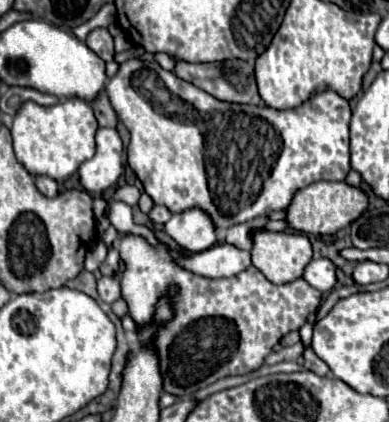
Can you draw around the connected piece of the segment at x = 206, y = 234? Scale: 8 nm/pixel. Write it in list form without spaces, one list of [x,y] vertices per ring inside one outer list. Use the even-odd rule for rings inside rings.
[[[199,207],[173,213],[173,217],[165,223],[165,231],[189,253],[201,253],[217,243],[217,229],[209,215],[205,215]]]

